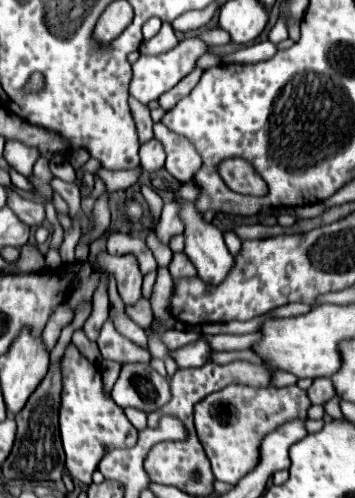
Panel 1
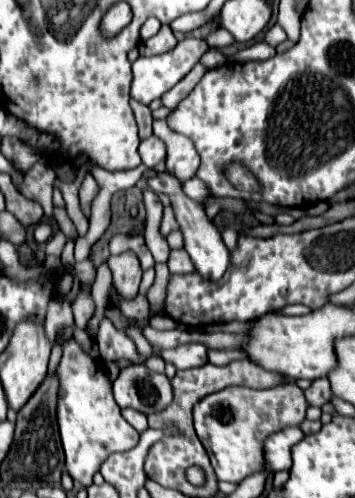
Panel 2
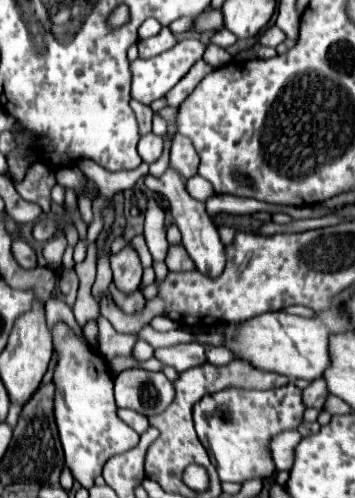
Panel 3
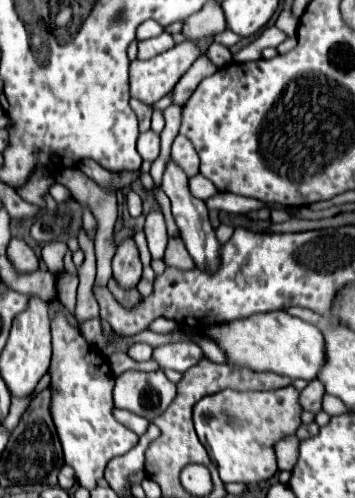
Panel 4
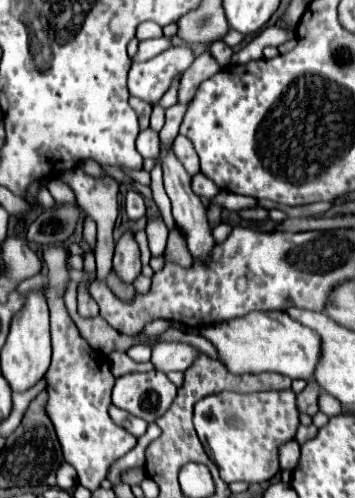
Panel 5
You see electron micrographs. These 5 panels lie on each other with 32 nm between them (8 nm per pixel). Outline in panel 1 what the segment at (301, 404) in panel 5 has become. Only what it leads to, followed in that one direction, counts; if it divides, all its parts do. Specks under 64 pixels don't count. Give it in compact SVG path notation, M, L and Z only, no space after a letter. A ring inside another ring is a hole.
M316 378L314 384L306 390L306 394L312 404L326 404L330 398L336 396L330 378Z

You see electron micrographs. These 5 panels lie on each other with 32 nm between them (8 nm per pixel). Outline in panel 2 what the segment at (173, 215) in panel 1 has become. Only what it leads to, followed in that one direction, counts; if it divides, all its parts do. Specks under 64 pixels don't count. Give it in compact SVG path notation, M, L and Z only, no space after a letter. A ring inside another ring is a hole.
M168 204L168 206L164 206L164 220L162 220L162 232L164 232L164 236L168 236L168 232L174 230L174 228L178 228L178 224L176 224L172 206Z

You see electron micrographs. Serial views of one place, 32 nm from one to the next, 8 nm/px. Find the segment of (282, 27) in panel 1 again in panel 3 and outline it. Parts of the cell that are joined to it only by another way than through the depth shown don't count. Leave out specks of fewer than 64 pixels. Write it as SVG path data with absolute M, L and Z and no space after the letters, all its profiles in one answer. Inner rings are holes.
M272 26L272 28L268 28L262 36L260 36L260 40L258 40L258 44L260 46L272 46L272 48L276 48L280 42L284 42L284 32L278 28L278 26Z

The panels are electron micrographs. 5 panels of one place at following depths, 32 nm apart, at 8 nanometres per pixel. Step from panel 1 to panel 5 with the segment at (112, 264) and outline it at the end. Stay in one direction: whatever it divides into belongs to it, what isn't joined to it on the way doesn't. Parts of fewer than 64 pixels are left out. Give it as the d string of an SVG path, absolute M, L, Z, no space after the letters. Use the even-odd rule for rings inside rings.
M130 230L124 232L120 236L120 240L116 242L114 270L128 284L132 284L134 278L140 274L140 250L138 250L138 244Z

